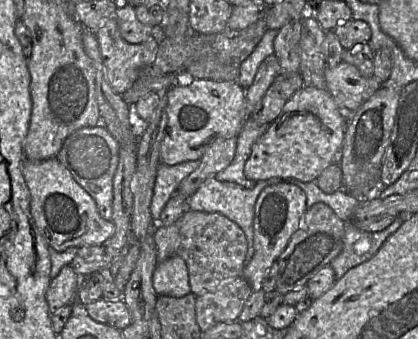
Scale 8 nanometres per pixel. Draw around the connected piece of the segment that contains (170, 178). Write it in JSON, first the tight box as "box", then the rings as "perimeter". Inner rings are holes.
{"box":[151,160,200,220],"perimeter":[[[190,160],[175,165],[160,164],[151,202],[151,215],[154,220],[160,219],[162,210],[178,190],[180,183],[199,165],[200,160]]]}

